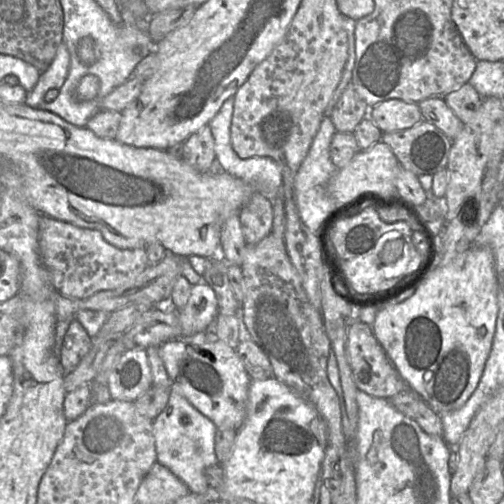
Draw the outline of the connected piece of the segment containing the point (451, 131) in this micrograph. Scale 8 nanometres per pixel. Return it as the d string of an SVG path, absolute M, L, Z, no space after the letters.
M440 96L431 97L418 103L422 119L440 129L451 140L454 140L463 128L463 123L451 110L445 99Z

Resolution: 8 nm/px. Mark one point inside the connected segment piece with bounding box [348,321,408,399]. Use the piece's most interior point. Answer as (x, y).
(373, 373)

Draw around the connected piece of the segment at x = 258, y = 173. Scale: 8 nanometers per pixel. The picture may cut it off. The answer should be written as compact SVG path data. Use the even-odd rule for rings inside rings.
M234 97L228 98L221 109L210 121L209 126L215 142L216 163L221 170L252 185L256 191L261 192L273 200L280 194L282 185L282 171L278 163L270 157L240 158L234 151L231 143L231 123L234 111Z

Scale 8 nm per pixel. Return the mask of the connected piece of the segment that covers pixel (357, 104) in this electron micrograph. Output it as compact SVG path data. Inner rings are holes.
M351 82L335 104L330 118L336 132L353 132L369 115L369 110L369 106L359 96Z

